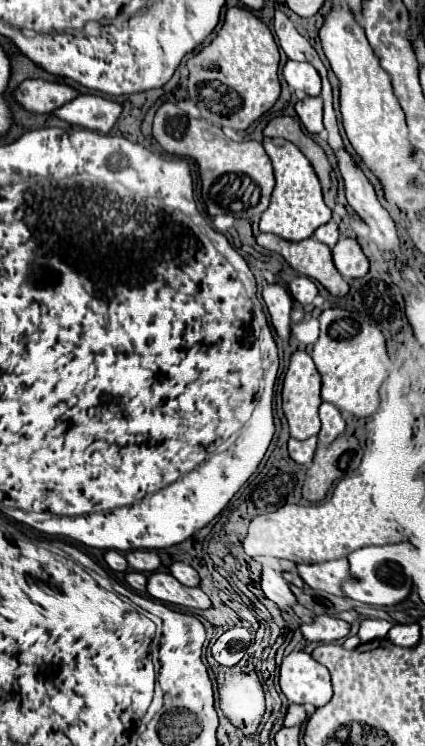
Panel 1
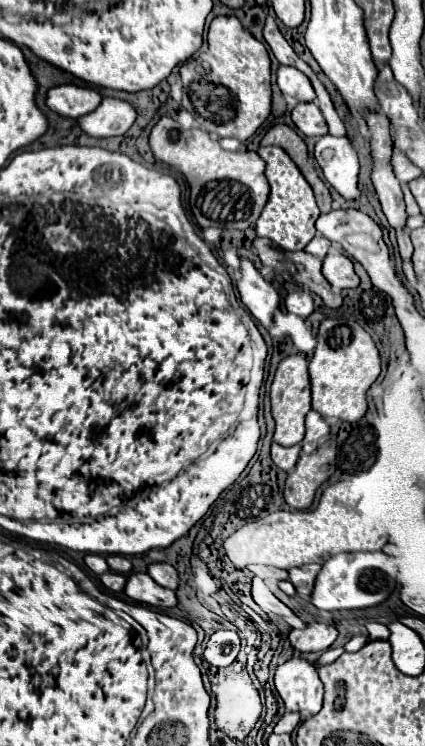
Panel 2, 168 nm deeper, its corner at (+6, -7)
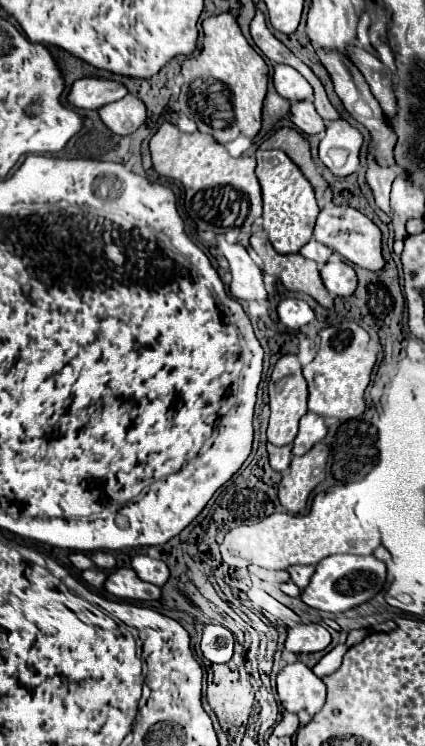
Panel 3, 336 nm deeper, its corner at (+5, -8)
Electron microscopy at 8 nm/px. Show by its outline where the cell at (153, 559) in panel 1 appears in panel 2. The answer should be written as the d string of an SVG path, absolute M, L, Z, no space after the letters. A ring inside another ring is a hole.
M106 555L106 563L108 563L108 567L110 567L112 571L122 573L122 575L128 575L128 573L132 571L130 561L128 561L126 557L122 557L122 555Z

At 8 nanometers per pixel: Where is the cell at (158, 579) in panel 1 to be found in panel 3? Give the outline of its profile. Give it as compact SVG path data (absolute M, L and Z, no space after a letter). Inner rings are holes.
M117 568L109 574L105 588L125 600L141 600L141 602L151 602L161 598L161 588L155 584L149 584L141 580L133 568Z

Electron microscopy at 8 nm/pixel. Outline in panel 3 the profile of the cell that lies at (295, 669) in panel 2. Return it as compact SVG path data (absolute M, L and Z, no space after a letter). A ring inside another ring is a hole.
M303 662L287 664L277 674L277 692L283 708L293 714L307 710L313 716L325 704L325 684Z

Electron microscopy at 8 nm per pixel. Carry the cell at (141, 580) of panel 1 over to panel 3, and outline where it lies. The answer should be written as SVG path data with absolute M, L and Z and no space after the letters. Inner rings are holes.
M91 568L91 570L85 570L83 572L83 580L95 588L103 588L105 586L105 580L107 580L107 572L99 570L99 568Z

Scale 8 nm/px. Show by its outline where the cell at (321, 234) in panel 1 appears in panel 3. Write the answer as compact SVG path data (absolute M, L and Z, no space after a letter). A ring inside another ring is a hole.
M317 240L307 242L299 252L301 252L305 258L315 260L319 266L323 266L323 264L327 262L327 258L331 256L331 248L325 248L325 244L321 244L321 242L317 242Z

